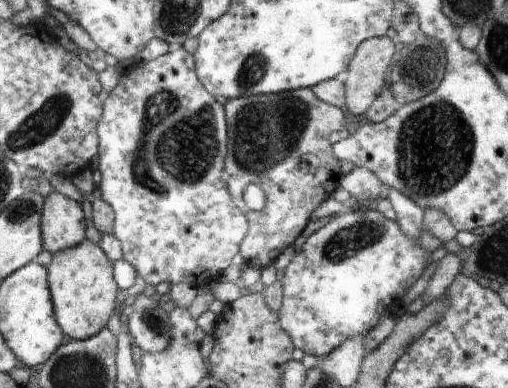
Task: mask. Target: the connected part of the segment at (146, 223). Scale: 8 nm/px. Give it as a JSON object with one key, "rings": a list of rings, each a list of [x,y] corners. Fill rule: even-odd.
{"rings":[[[182,46],[154,60],[135,63],[132,67],[125,69],[119,85],[105,97],[104,116],[98,126],[99,166],[96,181],[102,200],[105,200],[115,212],[112,233],[120,241],[123,259],[136,269],[137,274],[146,284],[152,284],[152,286],[156,286],[160,282],[168,282],[170,284],[184,283],[199,288],[218,281],[222,270],[228,268],[232,258],[238,254],[238,246],[248,230],[246,216],[233,203],[231,194],[220,176],[222,168],[224,168],[226,136],[228,136],[224,108],[206,92],[206,88],[200,84],[198,78],[198,72],[195,70],[195,58],[192,58],[190,53],[184,52]]]}

